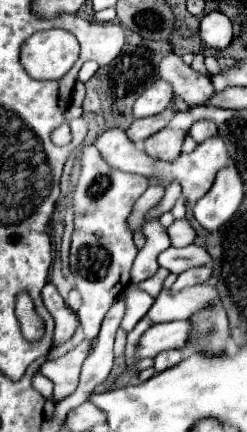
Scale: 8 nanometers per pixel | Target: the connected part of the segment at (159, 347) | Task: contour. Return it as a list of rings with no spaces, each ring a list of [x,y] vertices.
[[[178,320],[178,322],[160,322],[150,326],[138,342],[136,358],[154,358],[156,354],[172,348],[184,348],[188,336],[190,336],[190,322]]]

